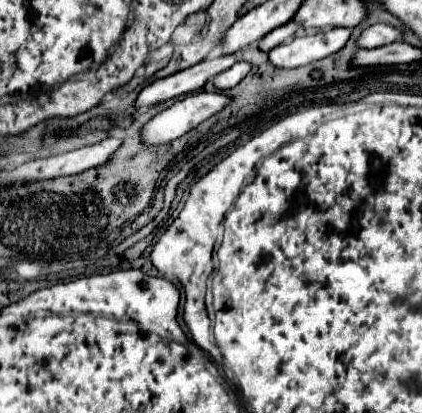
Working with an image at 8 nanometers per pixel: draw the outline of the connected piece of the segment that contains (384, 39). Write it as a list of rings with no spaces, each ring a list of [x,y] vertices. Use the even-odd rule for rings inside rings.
[[[371,25],[359,35],[357,47],[375,49],[375,47],[383,47],[383,45],[395,43],[399,39],[401,39],[401,33],[397,29],[393,29],[391,25]]]

